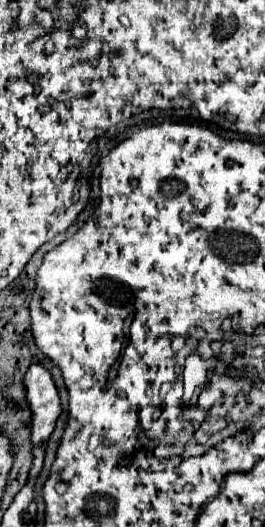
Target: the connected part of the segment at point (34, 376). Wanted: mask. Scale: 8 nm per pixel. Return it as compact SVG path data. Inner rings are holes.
M39 364L29 366L23 378L23 386L31 410L31 442L33 448L41 448L55 428L57 416L61 414L59 394L51 374Z

